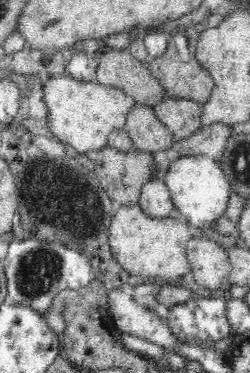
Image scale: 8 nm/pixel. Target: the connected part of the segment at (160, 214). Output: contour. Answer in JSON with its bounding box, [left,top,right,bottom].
[139,177,176,218]

